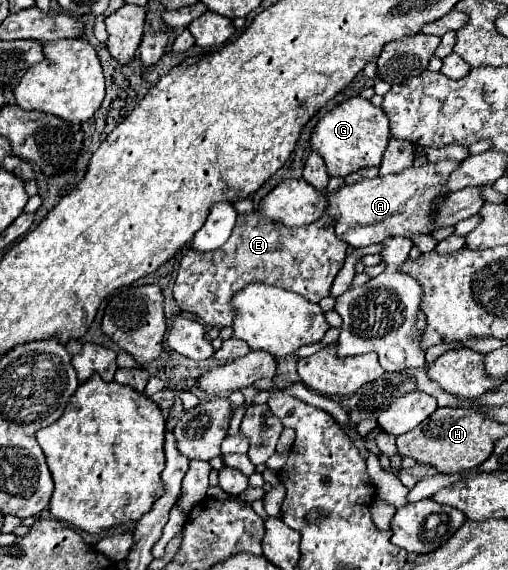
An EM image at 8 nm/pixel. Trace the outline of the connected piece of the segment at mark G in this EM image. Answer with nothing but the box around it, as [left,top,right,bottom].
[309,96,389,176]

